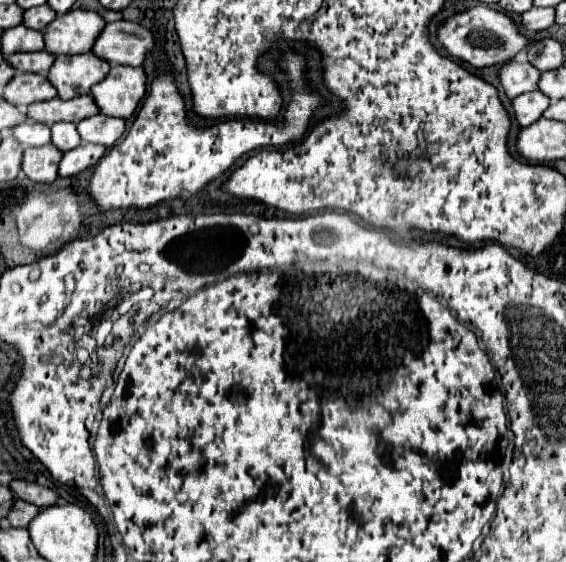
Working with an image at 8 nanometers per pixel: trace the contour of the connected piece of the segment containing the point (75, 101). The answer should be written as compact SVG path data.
M90 94L86 96L76 96L72 100L44 100L44 102L36 102L32 106L28 106L28 116L34 118L36 122L44 122L48 126L52 126L54 122L66 120L66 122L74 122L78 124L80 120L98 114L100 108L96 106L96 102L92 100Z

